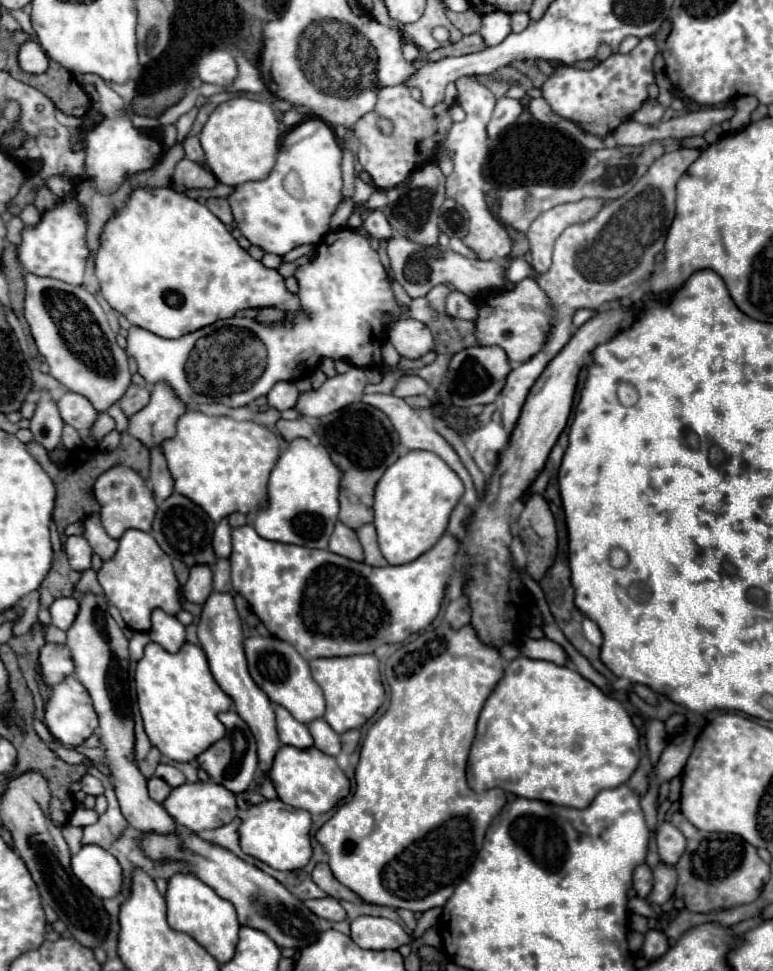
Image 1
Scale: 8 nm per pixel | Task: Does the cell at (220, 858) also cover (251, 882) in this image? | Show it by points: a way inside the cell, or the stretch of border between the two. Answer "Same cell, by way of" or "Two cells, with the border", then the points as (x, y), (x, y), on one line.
Same cell, by way of (246, 884)

